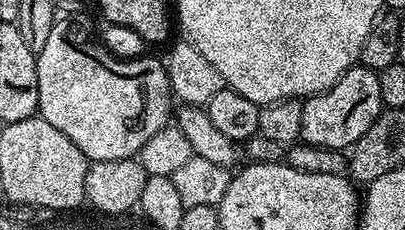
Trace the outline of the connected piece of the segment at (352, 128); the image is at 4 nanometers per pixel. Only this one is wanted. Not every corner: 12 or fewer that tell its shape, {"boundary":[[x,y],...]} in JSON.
{"boundary":[[356,64],[302,101],[301,140],[349,150],[383,110],[377,72]]}

